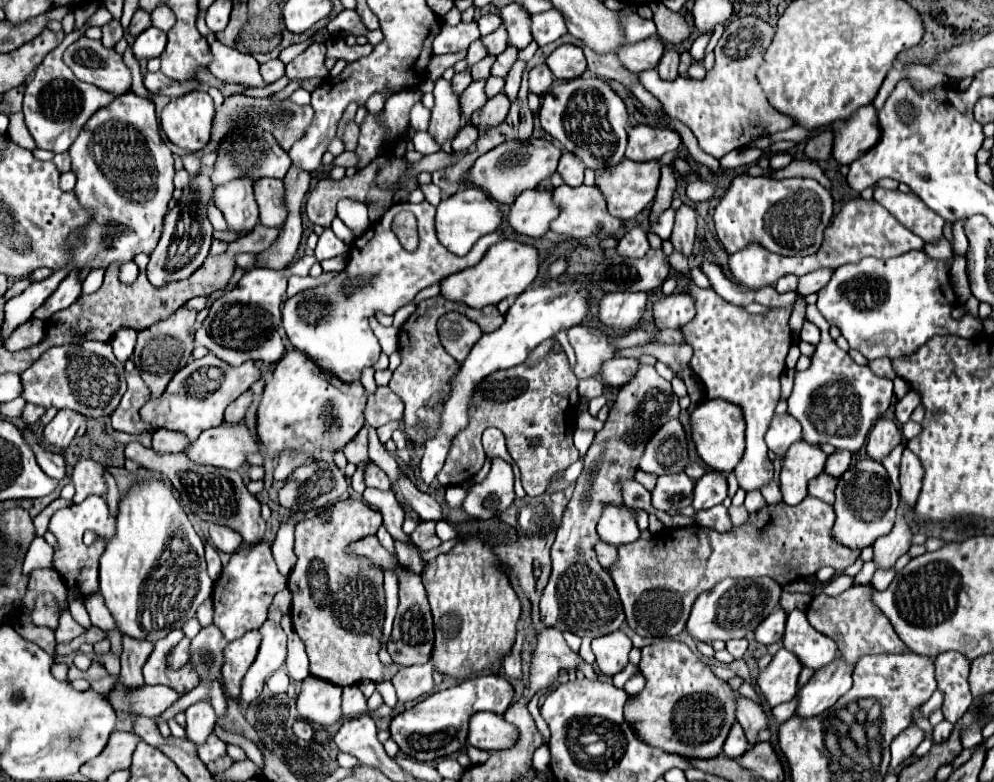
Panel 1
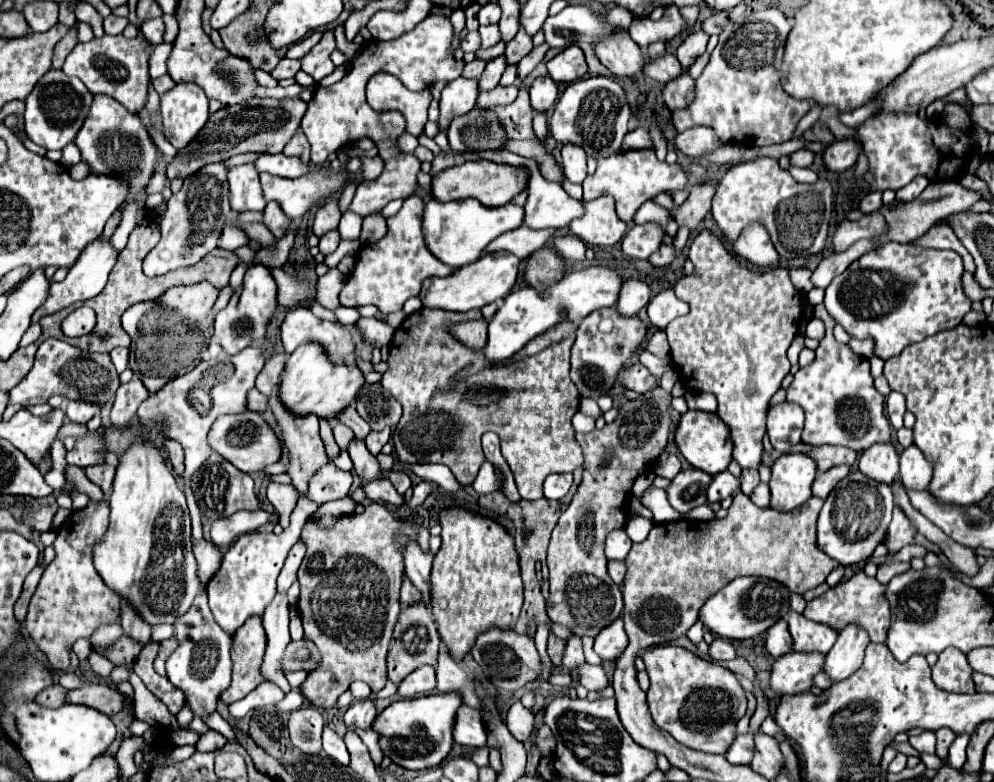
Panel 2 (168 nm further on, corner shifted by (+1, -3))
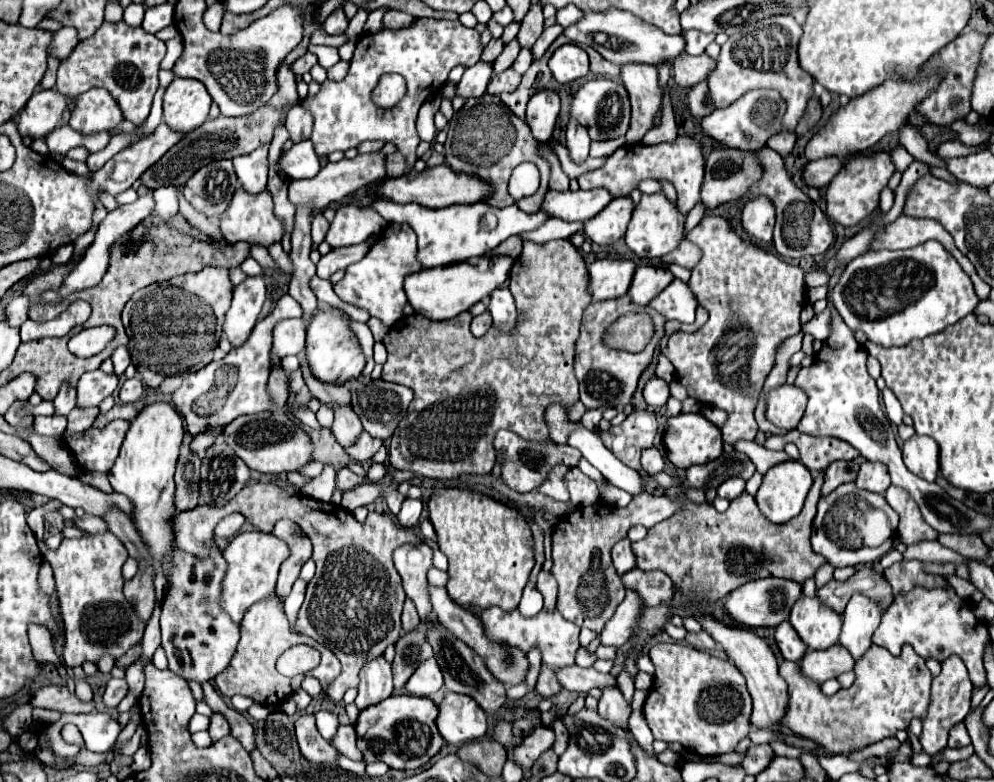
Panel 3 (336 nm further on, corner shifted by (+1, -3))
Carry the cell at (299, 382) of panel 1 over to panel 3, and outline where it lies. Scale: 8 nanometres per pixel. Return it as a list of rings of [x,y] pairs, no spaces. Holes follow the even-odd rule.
[[[317,310],[307,330],[305,358],[313,376],[325,384],[347,384],[351,378],[359,378],[365,368],[365,356],[355,334],[349,328],[349,318],[337,312]]]

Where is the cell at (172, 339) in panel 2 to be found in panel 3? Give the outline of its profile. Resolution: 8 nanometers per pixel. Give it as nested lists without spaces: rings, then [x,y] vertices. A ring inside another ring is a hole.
[[[207,268],[195,274],[175,276],[163,284],[139,290],[123,308],[123,326],[129,336],[133,366],[149,388],[159,388],[167,376],[199,370],[211,362],[217,346],[217,316],[231,304],[233,286],[229,272]]]

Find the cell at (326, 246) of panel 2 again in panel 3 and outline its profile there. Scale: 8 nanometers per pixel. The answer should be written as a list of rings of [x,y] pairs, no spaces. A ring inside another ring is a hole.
[[[345,204],[337,210],[335,220],[325,236],[325,242],[331,248],[351,246],[365,242],[371,234],[381,234],[387,226],[387,220],[375,214],[373,210],[363,210],[361,206]]]

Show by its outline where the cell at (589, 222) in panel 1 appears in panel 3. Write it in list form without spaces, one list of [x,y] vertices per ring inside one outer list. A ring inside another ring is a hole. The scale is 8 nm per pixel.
[[[613,198],[597,216],[583,224],[583,232],[595,244],[613,244],[625,234],[631,212],[631,198]]]

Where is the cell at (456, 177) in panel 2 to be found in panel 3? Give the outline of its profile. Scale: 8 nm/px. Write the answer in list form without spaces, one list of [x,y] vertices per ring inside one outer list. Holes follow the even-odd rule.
[[[441,164],[441,166],[435,166],[435,168],[425,168],[423,172],[407,172],[399,178],[389,178],[385,182],[379,184],[379,190],[377,190],[377,196],[383,198],[391,198],[393,202],[399,202],[399,204],[407,204],[407,202],[417,202],[421,206],[427,206],[427,208],[445,208],[449,204],[475,204],[475,202],[483,202],[491,196],[493,188],[491,188],[491,182],[483,180],[475,174],[461,174],[461,172],[455,172],[449,164]]]

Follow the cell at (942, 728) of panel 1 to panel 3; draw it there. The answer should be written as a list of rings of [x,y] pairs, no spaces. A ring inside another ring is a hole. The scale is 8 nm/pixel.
[[[961,722],[961,724],[955,724],[951,730],[949,730],[949,748],[961,748],[961,746],[967,746],[967,744],[971,744],[971,738],[969,738],[969,734],[967,734],[967,728],[965,728],[965,724]]]

